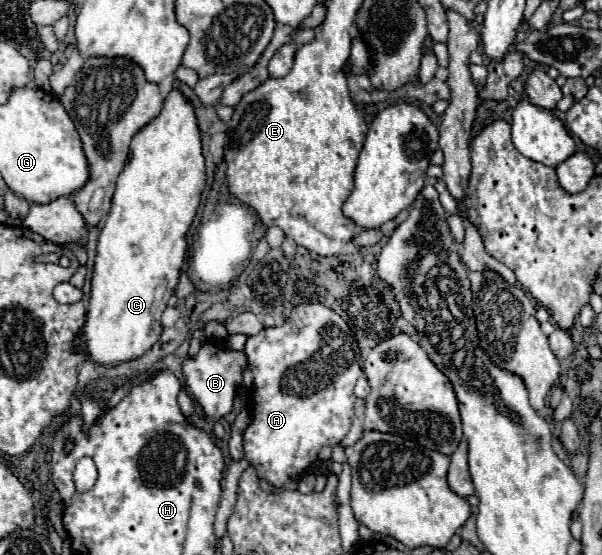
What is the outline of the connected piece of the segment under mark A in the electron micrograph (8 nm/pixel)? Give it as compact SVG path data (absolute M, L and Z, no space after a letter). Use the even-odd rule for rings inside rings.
M306 303L294 307L282 327L262 329L248 337L244 353L248 367L254 373L250 397L252 421L244 429L244 457L250 461L250 467L256 469L258 479L264 479L274 487L284 487L318 459L322 447L338 445L348 433L356 405L354 383L362 373L360 349L350 327L340 315L320 303Z

